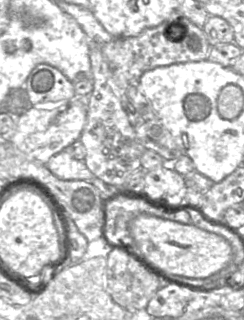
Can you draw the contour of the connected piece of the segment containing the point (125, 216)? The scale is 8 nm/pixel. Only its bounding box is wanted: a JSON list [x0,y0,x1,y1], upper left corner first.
[104,193,192,242]

